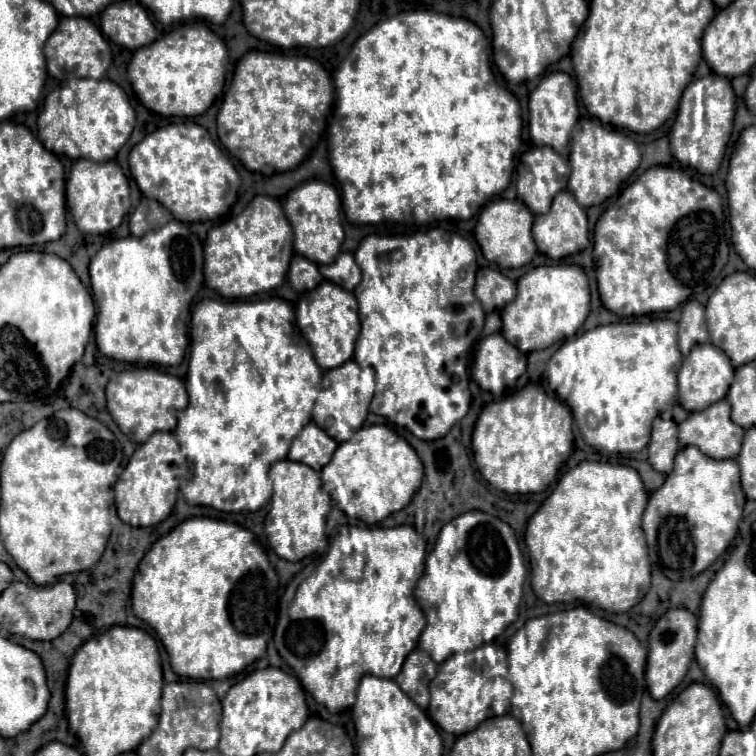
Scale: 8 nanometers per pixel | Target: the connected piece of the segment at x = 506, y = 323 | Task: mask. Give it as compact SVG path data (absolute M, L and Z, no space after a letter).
M578 265L534 267L524 273L516 285L516 299L502 309L502 335L522 353L546 349L556 341L572 337L588 317L588 279L584 269Z

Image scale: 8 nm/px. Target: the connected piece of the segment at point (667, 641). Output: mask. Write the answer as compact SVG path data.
M684 607L666 611L648 635L648 663L646 663L646 685L654 699L664 699L686 675L688 665L694 657L696 643L696 615Z

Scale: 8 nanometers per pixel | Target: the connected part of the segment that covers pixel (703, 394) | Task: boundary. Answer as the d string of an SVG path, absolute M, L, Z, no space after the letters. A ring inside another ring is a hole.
M712 343L696 345L690 351L690 355L682 361L682 367L678 371L678 403L686 411L702 411L704 407L710 407L712 403L726 397L732 379L734 379L734 367L728 355L724 355L724 351L720 351Z

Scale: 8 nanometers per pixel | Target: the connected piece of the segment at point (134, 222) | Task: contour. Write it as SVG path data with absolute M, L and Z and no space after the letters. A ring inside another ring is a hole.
M142 199L140 205L134 209L134 213L130 215L130 231L134 237L140 237L152 229L162 227L164 223L168 223L172 219L172 215L154 199Z

